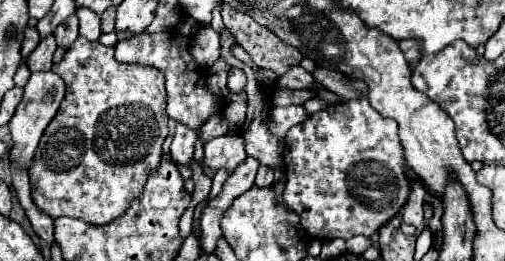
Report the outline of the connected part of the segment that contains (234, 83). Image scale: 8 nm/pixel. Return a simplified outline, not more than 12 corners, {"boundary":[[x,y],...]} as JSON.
{"boundary":[[240,68],[228,74],[228,90],[242,94],[246,76]]}

